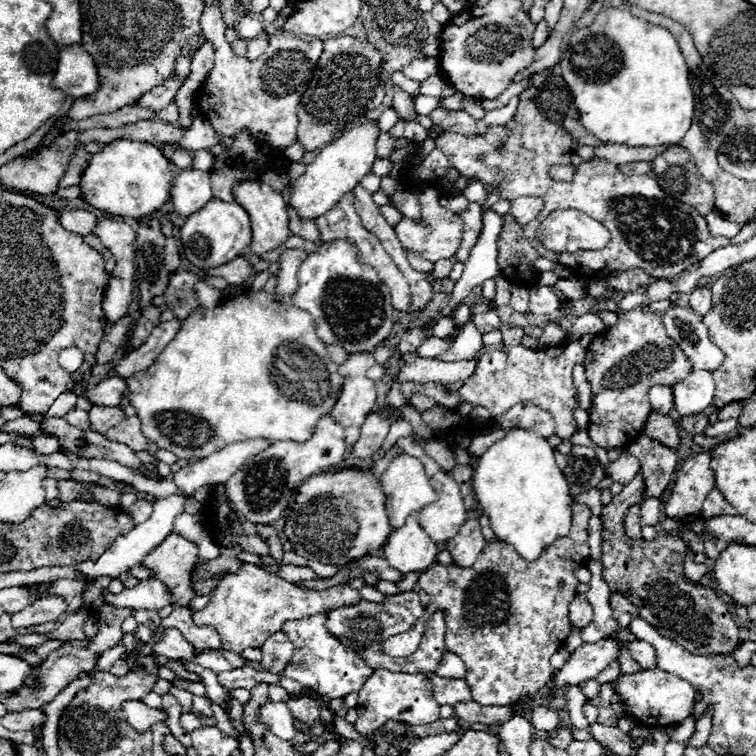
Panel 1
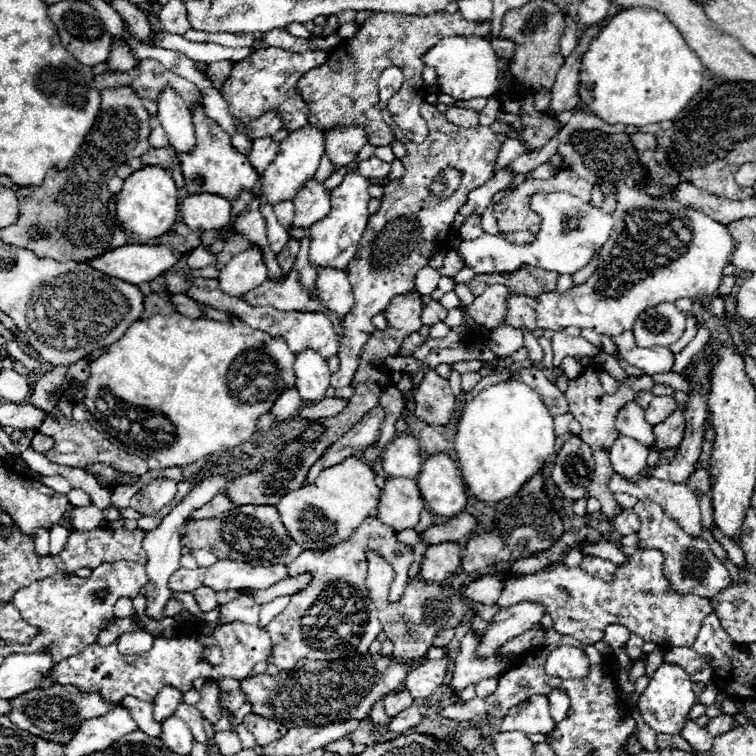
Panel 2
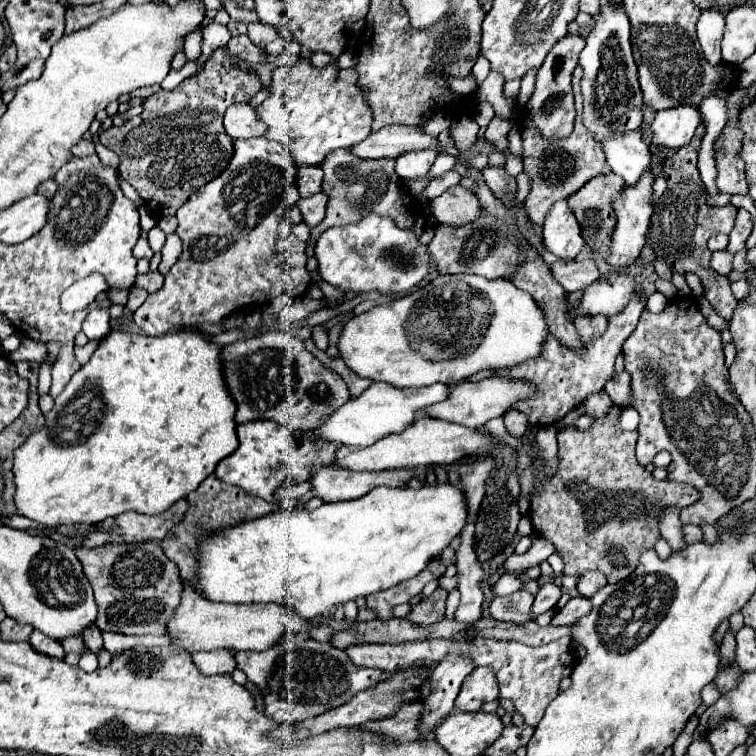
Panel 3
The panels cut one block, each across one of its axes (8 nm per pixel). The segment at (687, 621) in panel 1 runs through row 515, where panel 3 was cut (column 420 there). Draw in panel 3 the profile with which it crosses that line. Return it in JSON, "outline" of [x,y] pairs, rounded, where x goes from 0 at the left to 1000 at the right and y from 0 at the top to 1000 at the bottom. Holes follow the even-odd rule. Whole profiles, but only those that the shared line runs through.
{"outline":[[[577,778],[569,788],[558,791],[553,799],[545,802],[545,810],[537,815],[537,820],[566,828],[574,823],[582,823],[587,817],[587,799],[590,799],[593,783],[587,778]]]}

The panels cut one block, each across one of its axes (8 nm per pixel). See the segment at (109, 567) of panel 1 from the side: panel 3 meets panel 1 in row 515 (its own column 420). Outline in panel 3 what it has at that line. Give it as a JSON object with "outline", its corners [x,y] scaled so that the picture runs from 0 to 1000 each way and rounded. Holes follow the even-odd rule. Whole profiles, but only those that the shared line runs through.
{"outline":[[[558,198],[558,201],[540,201],[524,212],[524,230],[534,238],[553,238],[561,235],[574,214],[579,201]]]}

